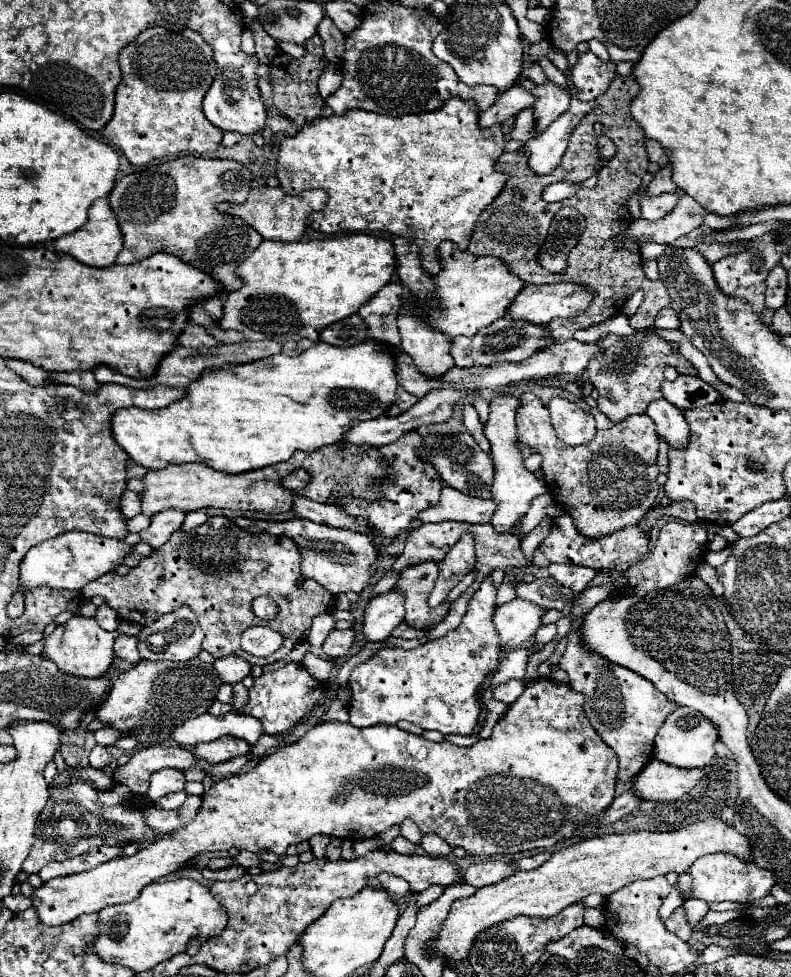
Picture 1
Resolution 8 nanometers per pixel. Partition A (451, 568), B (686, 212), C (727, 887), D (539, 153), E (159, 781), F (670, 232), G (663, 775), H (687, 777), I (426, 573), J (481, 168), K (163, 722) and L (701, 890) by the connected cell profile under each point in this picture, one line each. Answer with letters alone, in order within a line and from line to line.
A
B F
C L
D
E
G H
I
J
K

